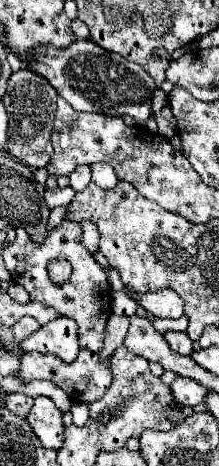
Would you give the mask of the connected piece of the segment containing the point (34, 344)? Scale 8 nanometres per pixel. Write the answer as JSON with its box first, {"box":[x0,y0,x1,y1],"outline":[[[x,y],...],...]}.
{"box":[20,319,78,363],"outline":[[[54,319],[42,325],[34,335],[24,339],[24,343],[20,343],[20,349],[52,353],[64,363],[72,363],[78,355],[78,339],[74,339],[72,335],[78,335],[78,327],[72,319]]]}

